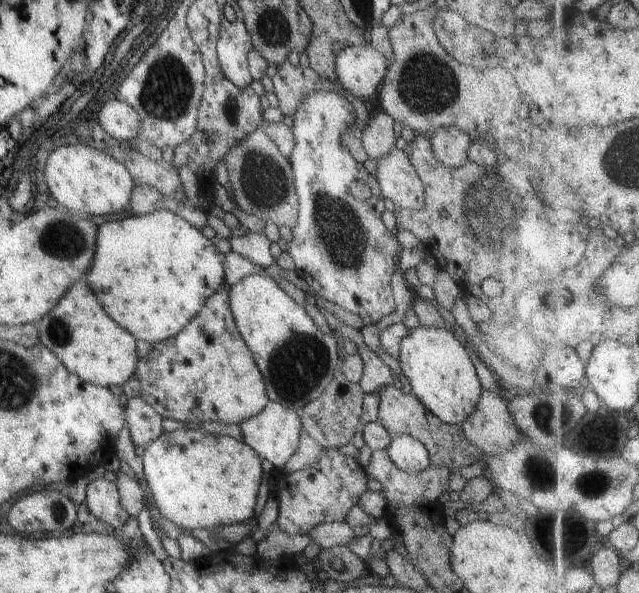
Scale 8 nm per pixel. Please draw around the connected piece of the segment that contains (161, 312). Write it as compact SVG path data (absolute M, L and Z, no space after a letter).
M156 209L106 221L98 227L86 283L92 287L100 307L110 319L114 319L114 323L118 323L118 327L130 331L135 340L153 344L174 337L197 314L206 298L224 284L222 262L223 255L198 228L168 209Z

